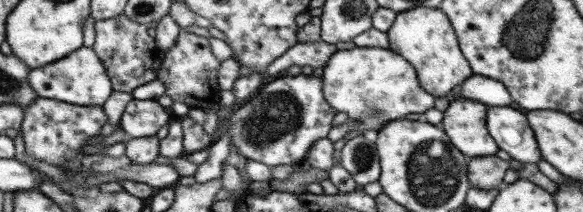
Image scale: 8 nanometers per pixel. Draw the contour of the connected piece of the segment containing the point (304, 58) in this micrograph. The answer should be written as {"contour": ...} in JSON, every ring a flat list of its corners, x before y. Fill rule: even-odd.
{"contour":[[324,41,311,43,296,42,283,55,271,61,264,69,267,75,284,75,285,70,291,65,309,65,312,69,323,67,327,60,336,52,335,44,328,44]]}

